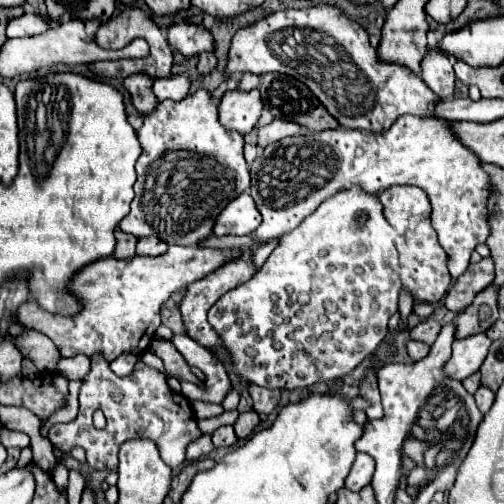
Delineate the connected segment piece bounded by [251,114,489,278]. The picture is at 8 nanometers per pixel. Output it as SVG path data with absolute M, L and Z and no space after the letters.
M399 116L385 132L365 130L323 130L317 134L289 136L269 144L251 164L251 196L263 216L261 226L251 234L257 246L297 228L317 206L341 190L359 186L367 194L377 194L395 184L413 184L427 192L431 202L431 222L445 248L449 272L459 278L471 252L489 236L487 190L489 178L481 170L479 158L469 152L441 118Z

